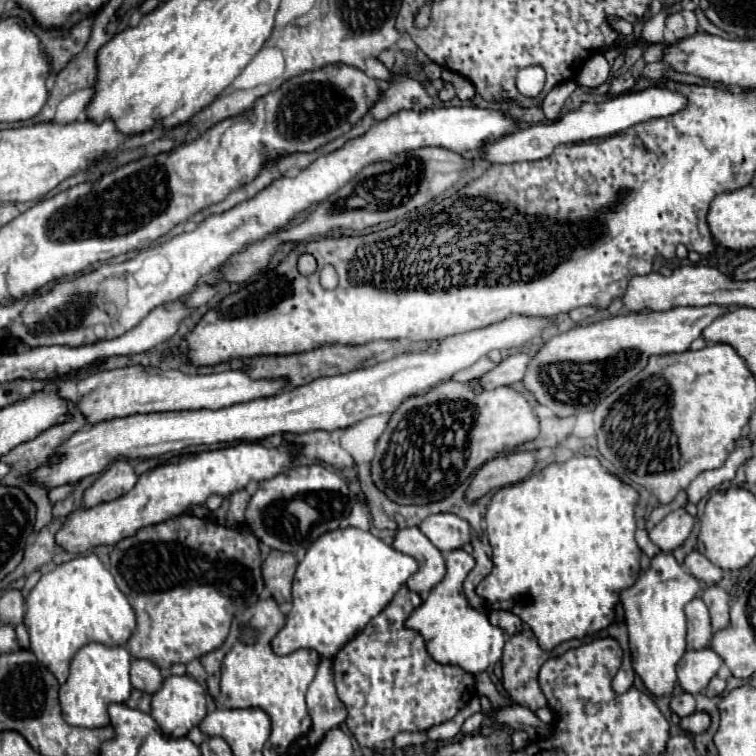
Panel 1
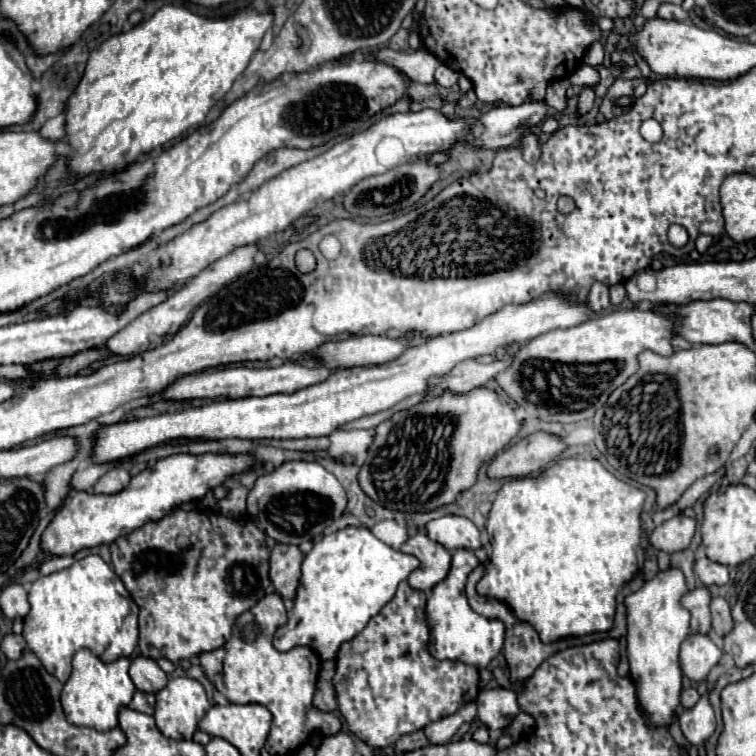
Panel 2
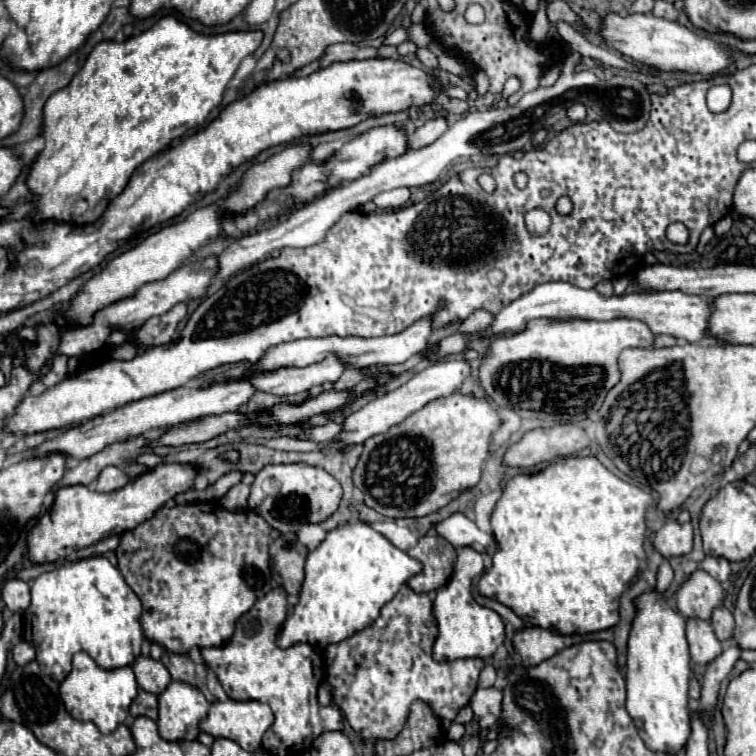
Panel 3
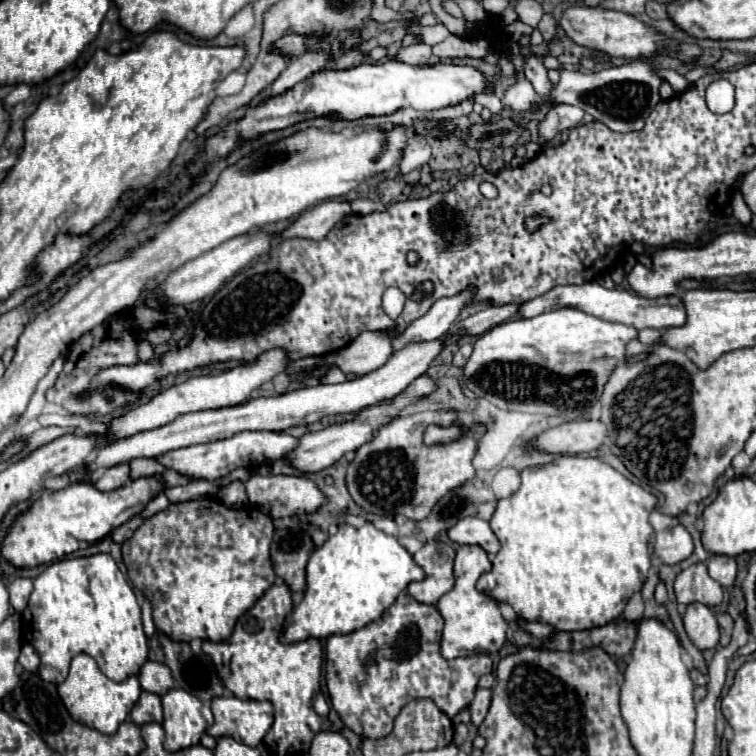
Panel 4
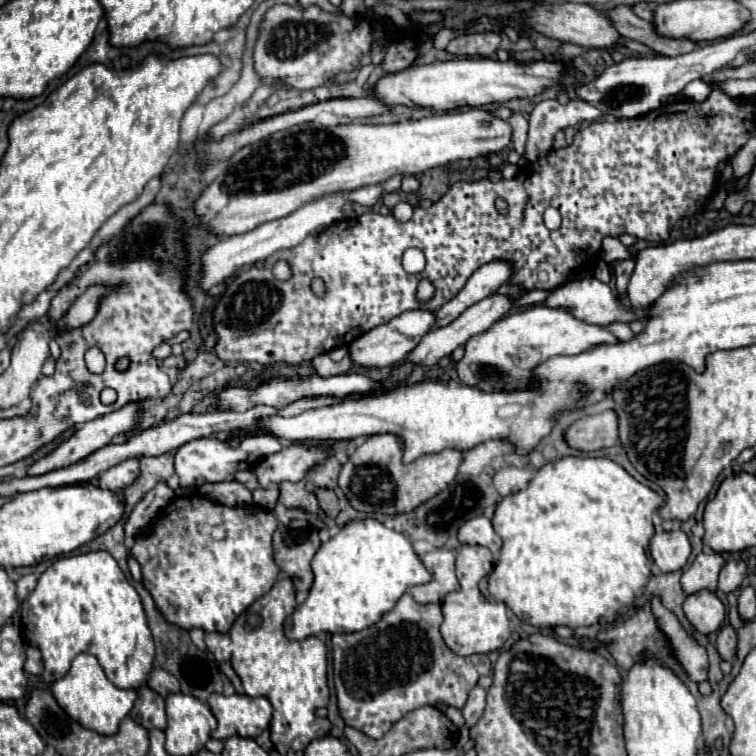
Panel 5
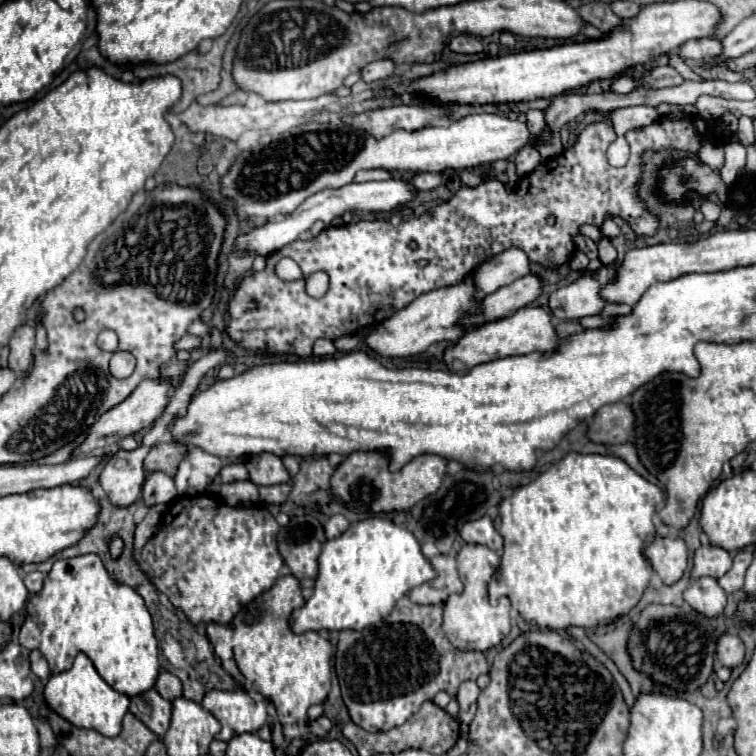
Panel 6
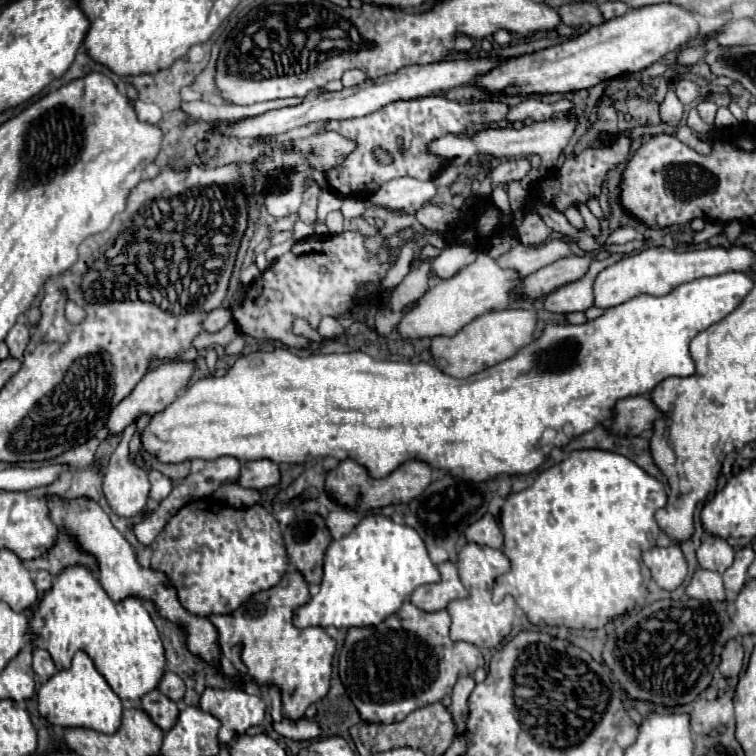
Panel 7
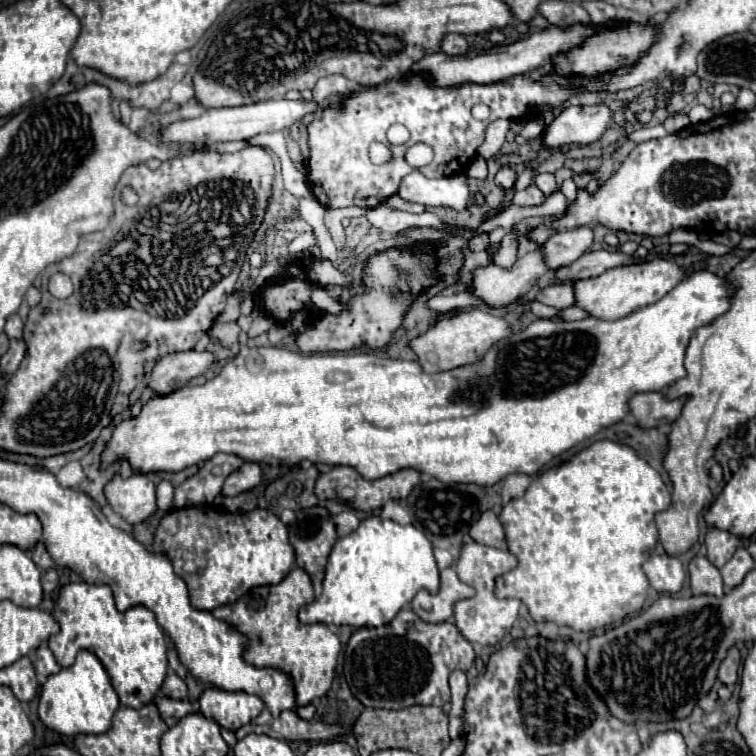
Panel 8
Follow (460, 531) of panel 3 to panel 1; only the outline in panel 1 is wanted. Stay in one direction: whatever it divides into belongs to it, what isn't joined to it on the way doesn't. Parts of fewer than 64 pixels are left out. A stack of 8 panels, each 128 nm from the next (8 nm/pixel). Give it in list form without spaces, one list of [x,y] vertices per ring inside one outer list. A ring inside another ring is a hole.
[[[456,514],[428,516],[418,528],[426,534],[426,538],[440,552],[450,552],[450,550],[462,548],[472,538],[470,524],[466,520],[462,520],[462,518],[458,518]]]

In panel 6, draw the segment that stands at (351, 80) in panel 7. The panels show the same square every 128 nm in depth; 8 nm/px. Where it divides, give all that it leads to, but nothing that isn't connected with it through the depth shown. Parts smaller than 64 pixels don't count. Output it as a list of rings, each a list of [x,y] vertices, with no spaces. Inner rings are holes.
[[[376,60],[376,62],[370,62],[362,68],[362,80],[366,82],[374,82],[374,80],[384,80],[388,76],[394,74],[394,68],[396,64],[392,60]]]

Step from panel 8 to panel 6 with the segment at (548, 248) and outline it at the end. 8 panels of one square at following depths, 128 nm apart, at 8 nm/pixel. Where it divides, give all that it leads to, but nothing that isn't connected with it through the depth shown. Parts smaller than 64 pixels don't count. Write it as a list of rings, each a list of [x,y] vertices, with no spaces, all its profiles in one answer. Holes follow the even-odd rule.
[[[510,248],[506,252],[496,254],[492,260],[480,264],[472,272],[472,276],[476,276],[476,292],[480,292],[480,296],[486,298],[488,294],[496,292],[502,286],[512,284],[514,280],[526,276],[528,272],[530,272],[528,256],[518,248]]]

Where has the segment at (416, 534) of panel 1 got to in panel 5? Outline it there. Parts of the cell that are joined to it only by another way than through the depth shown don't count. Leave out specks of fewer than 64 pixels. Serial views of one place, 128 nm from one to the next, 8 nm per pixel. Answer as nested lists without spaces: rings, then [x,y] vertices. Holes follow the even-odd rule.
[[[436,548],[428,554],[422,554],[420,560],[424,568],[432,574],[432,580],[410,588],[410,594],[418,604],[440,604],[448,592],[458,590],[452,550]]]

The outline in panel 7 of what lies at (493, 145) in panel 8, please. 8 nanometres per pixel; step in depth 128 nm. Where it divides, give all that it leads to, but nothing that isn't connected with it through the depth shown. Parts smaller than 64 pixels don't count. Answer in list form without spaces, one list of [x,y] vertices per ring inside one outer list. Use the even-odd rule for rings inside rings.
[[[560,98],[558,102],[540,102],[540,100],[522,100],[518,106],[512,106],[510,112],[506,114],[506,120],[510,122],[516,122],[516,120],[526,120],[526,118],[532,118],[536,122],[544,122],[544,120],[550,120],[554,114],[568,114],[574,110],[574,102],[568,100],[568,98]]]

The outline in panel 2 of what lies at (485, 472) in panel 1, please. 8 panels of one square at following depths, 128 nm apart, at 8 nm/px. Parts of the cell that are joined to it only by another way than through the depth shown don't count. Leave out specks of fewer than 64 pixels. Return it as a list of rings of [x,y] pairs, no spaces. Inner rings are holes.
[[[536,432],[520,440],[518,444],[510,446],[508,450],[500,452],[490,462],[486,474],[490,480],[526,478],[530,474],[538,474],[564,448],[566,444],[562,442],[562,438],[548,432]]]

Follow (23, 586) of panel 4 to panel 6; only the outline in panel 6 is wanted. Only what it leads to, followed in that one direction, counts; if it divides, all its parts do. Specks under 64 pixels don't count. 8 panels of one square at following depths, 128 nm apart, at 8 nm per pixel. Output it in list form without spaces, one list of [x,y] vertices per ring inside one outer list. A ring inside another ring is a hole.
[[[30,572],[30,574],[24,576],[24,584],[26,584],[30,594],[34,594],[34,592],[38,592],[42,588],[42,580],[44,580],[42,572]]]

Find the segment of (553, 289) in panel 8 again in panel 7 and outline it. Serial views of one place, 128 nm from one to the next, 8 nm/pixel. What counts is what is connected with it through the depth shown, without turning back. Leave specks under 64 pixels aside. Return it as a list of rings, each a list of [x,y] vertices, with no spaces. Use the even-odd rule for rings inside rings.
[[[606,258],[604,262],[592,260],[590,270],[574,282],[568,282],[554,292],[550,292],[544,298],[544,308],[552,314],[568,314],[568,312],[586,312],[594,306],[594,280],[600,270],[604,270],[608,264],[612,264],[612,258]]]

